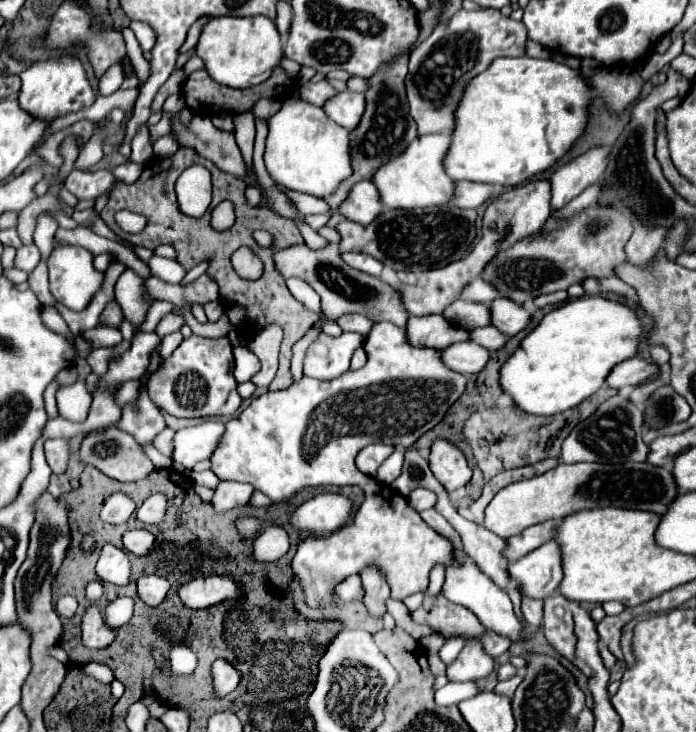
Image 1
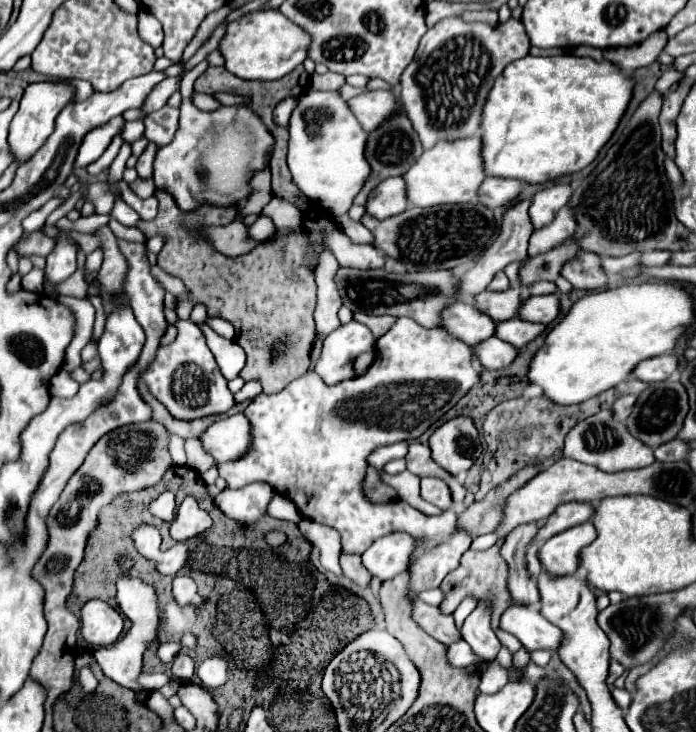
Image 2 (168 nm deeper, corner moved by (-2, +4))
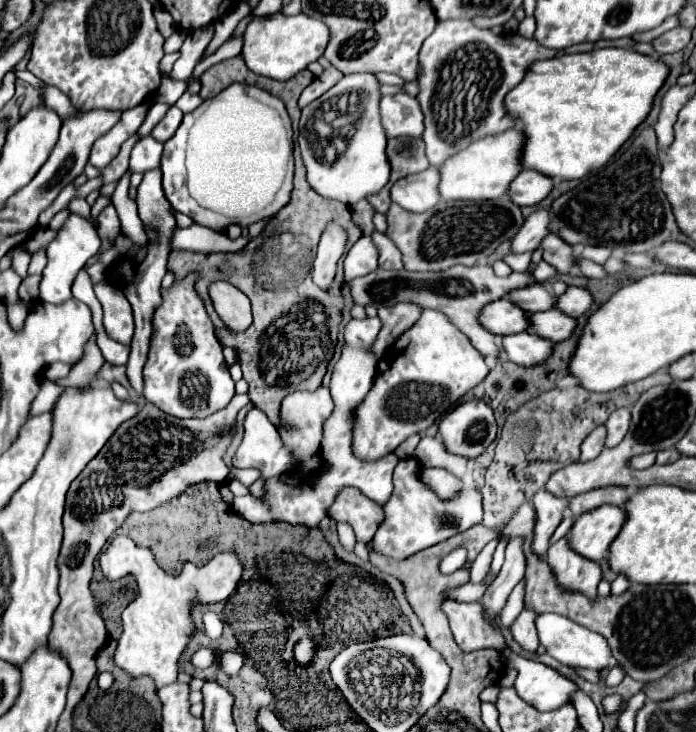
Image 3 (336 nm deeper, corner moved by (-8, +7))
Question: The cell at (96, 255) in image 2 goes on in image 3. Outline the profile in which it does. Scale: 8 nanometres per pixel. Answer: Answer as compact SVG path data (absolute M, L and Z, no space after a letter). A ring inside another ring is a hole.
M76 197L72 199L68 208L71 212L74 212L84 218L88 218L88 220L92 222L91 207L85 198Z

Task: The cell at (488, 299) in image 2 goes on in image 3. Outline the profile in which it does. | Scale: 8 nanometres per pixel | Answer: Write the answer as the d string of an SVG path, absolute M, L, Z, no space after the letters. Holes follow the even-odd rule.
M530 284L524 286L520 290L510 292L508 300L516 302L522 310L534 314L534 312L542 312L542 310L550 310L556 306L556 296L550 294L542 284Z

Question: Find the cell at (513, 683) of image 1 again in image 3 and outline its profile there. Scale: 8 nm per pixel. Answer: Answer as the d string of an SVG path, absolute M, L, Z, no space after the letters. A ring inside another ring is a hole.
M524 608L520 612L520 616L514 620L512 624L512 634L514 640L528 652L536 652L540 640L538 640L538 632L536 632L536 616L538 612L534 612L532 608Z

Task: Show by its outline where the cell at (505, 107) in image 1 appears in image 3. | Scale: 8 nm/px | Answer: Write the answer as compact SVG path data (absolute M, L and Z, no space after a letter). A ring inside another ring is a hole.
M602 48L586 54L558 54L556 58L536 62L526 78L508 92L506 108L524 126L526 144L522 164L552 178L574 180L602 168L646 120L652 110L654 96L670 74L666 62L638 54L626 48Z

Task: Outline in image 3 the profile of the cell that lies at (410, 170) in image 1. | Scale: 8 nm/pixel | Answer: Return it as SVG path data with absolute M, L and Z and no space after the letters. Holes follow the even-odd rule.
M522 128L486 136L470 144L464 152L448 158L440 168L440 194L444 200L494 200L508 194L510 182L520 174L520 154L524 148Z

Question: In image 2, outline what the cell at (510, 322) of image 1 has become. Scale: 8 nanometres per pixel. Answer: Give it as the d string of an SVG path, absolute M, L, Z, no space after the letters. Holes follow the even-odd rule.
M524 295L522 297L522 311L518 317L530 323L548 325L558 315L558 295Z

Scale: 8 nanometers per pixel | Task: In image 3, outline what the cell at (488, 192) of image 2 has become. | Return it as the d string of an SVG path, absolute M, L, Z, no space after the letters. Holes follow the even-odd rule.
M522 170L520 176L510 186L510 198L518 206L534 206L542 202L550 190L554 188L554 180L536 170Z

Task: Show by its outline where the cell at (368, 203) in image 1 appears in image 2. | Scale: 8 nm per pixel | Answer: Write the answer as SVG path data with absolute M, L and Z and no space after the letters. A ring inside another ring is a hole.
M402 177L384 179L366 201L366 213L374 215L376 219L386 219L392 215L402 213L408 207L406 201L406 185Z

